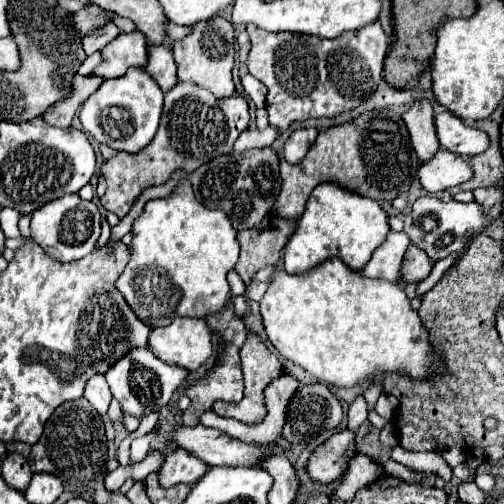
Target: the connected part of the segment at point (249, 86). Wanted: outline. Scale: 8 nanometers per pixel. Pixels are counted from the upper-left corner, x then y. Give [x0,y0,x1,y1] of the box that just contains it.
[242,74,266,108]

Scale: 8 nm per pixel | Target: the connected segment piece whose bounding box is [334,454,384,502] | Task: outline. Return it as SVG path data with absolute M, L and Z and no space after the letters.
M358 454L354 460L350 460L350 468L346 470L344 480L340 480L340 486L336 486L334 496L342 502L352 502L356 492L370 486L382 476L384 476L384 468L380 464L376 464L366 454Z

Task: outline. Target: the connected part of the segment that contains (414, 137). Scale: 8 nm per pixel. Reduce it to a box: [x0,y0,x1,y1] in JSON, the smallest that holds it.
[404,100,440,162]

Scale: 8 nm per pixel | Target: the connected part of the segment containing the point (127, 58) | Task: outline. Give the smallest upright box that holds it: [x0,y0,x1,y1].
[92,30,148,78]

